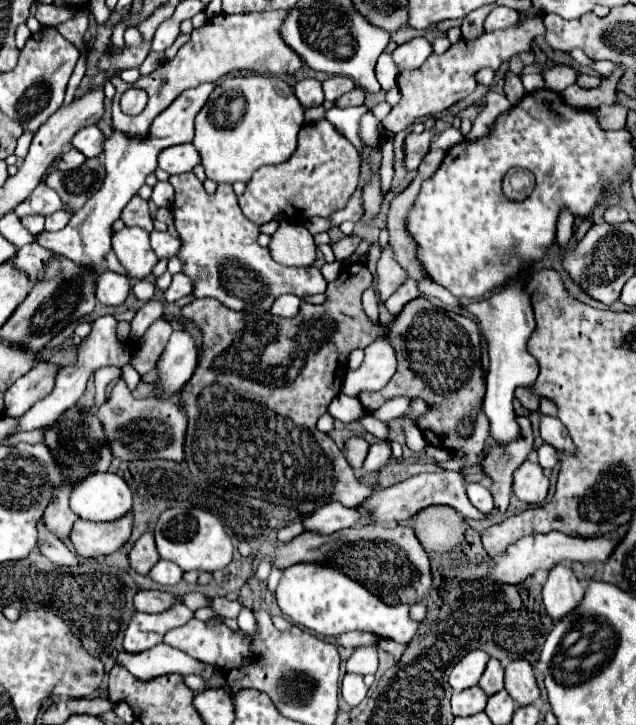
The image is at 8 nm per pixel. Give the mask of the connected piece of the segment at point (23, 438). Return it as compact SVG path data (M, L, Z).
M33 430L33 432L25 432L25 434L15 434L11 438L5 440L5 444L19 444L19 442L29 442L29 444L39 444L43 440L43 430Z

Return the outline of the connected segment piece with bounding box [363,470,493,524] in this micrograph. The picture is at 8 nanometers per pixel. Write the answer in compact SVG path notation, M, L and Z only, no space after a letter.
M423 472L423 474L417 474L417 476L411 476L407 478L405 482L397 484L397 486L391 486L391 488L379 488L377 492L373 492L373 496L363 502L363 506L373 506L373 514L377 514L377 524L383 524L383 522L401 522L401 520L407 520L411 516L415 516L419 510L427 508L427 506L433 506L433 504L445 504L445 506L451 506L455 510L459 510L465 518L471 518L471 520L489 520L493 518L493 512L491 514L483 514L479 510L475 510L475 506L469 502L467 494L465 494L465 480L461 476L461 472L435 472L435 474L429 474L429 472Z

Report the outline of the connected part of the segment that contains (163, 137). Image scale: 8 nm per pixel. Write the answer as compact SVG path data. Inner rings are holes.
M201 84L197 88L183 90L179 98L153 120L147 136L129 136L115 130L103 144L103 164L107 170L105 186L101 186L101 190L93 194L93 198L89 198L89 202L81 210L73 214L71 222L63 230L41 232L37 242L47 250L65 254L65 258L77 264L91 266L97 276L105 272L105 254L111 250L111 224L119 218L125 204L145 184L145 178L157 168L159 152L175 144L193 142L193 120L201 106L207 102L213 88L215 84Z

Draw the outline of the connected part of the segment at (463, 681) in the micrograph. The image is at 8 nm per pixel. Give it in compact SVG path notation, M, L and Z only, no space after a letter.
M471 650L465 658L461 658L451 674L449 674L449 684L455 692L461 692L465 688L471 688L471 686L477 686L485 666L489 662L489 654L483 652L483 650Z

